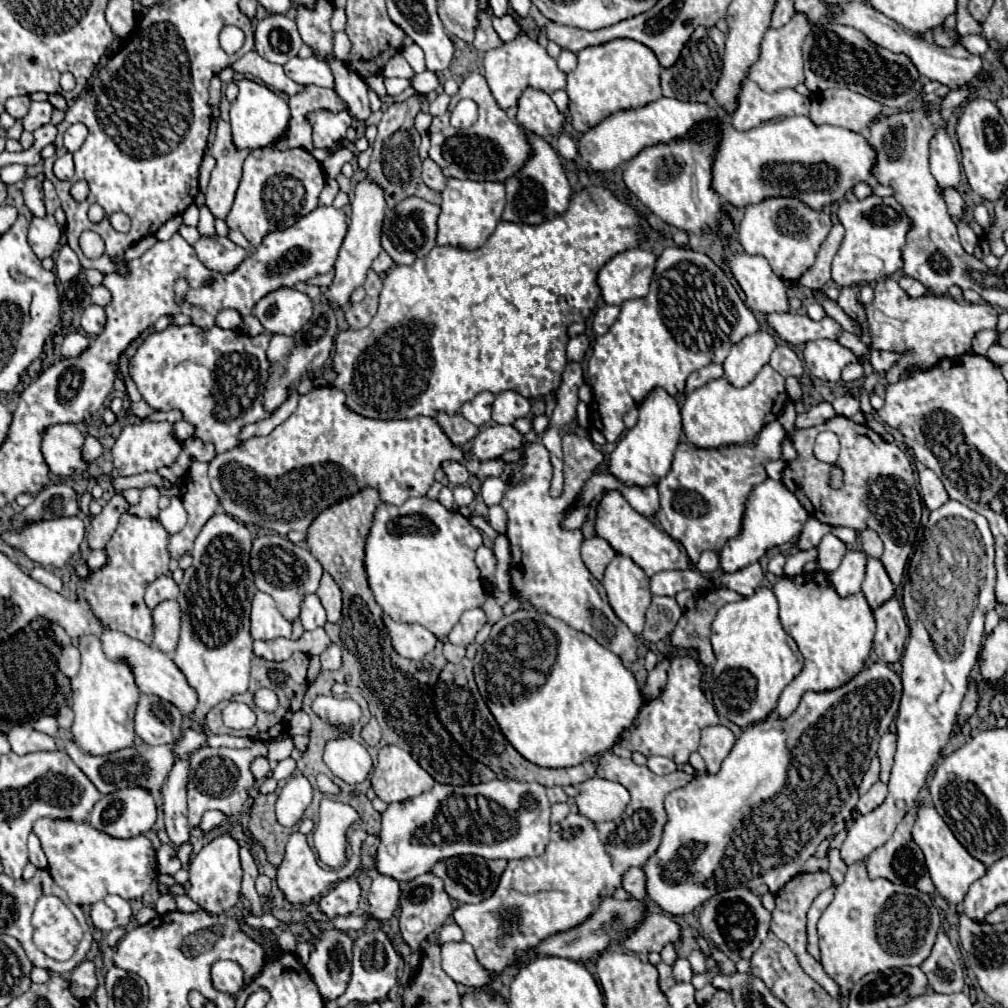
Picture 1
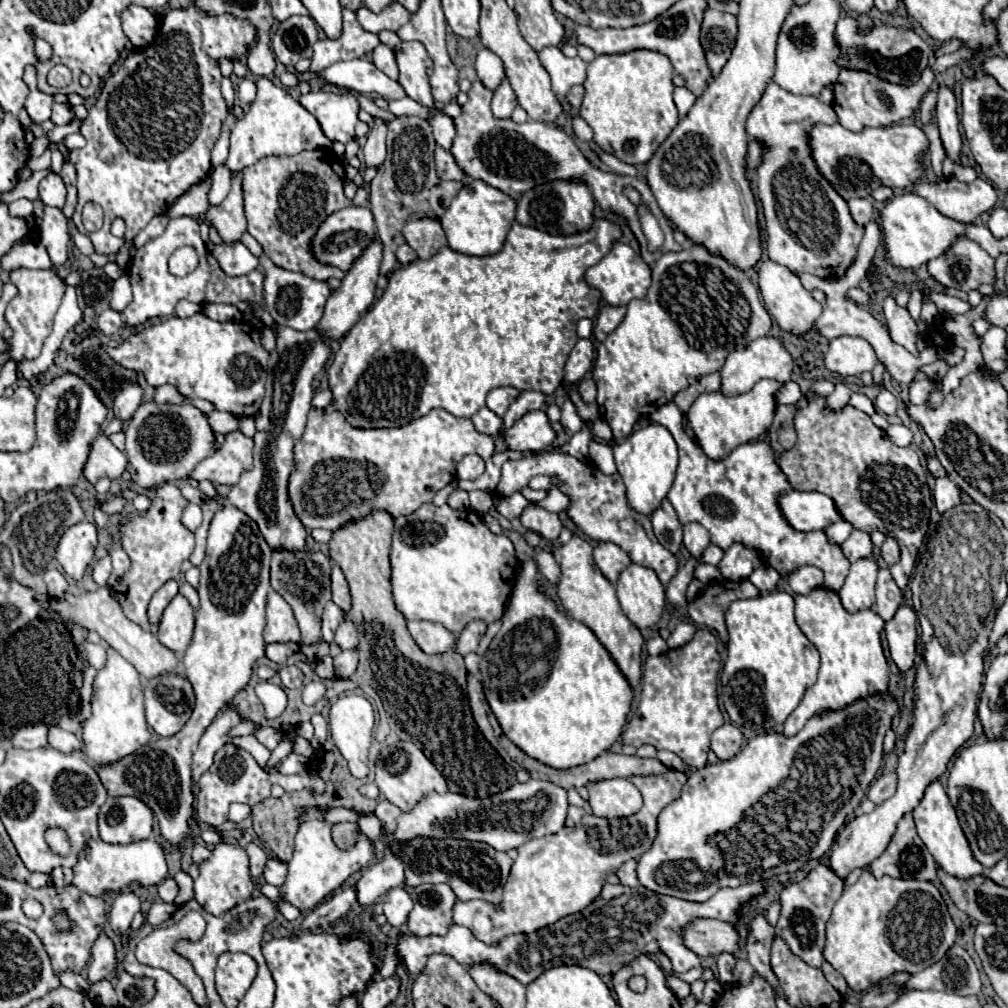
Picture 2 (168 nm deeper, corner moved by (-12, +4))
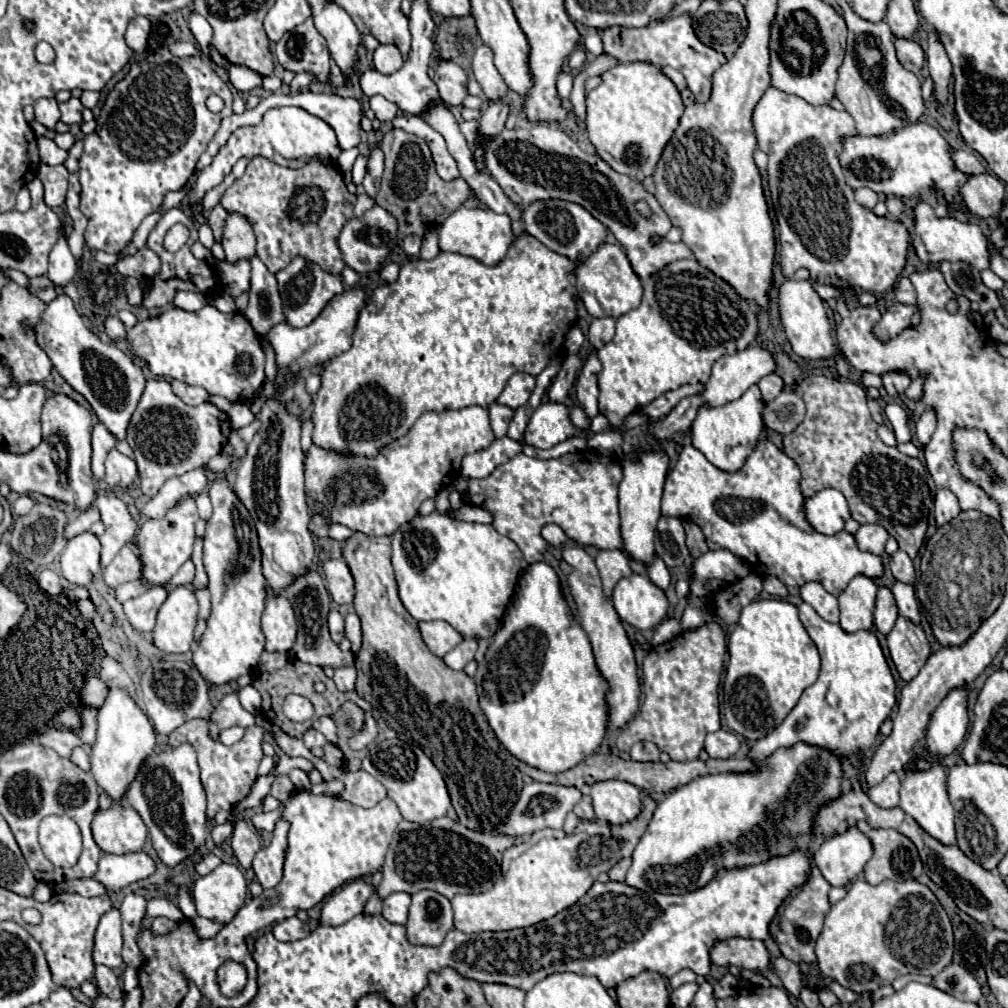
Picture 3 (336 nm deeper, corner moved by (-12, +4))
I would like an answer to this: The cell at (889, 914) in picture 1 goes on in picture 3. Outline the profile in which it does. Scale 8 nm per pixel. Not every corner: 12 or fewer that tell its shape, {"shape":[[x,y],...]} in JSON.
{"shape":[[854,880],[816,940],[858,994],[952,962],[950,920],[916,880]]}

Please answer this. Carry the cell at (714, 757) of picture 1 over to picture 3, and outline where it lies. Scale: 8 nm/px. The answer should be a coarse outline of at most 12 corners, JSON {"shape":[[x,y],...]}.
{"shape":[[718,730],[706,736],[710,758],[732,758],[740,748],[736,734]]}

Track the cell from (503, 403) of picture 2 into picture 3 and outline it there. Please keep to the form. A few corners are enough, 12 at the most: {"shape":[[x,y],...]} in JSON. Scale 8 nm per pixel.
{"shape":[[516,372],[498,396],[498,404],[520,408],[528,402],[536,378]]}

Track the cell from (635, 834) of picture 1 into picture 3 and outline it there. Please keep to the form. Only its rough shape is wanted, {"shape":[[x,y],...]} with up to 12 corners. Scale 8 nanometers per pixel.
{"shape":[[652,818],[592,820],[504,852],[484,894],[452,898],[466,934],[548,920],[628,858]]}

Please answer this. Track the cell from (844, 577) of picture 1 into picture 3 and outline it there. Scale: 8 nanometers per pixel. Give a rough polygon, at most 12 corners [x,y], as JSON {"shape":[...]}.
{"shape":[[856,576],[838,596],[844,632],[872,630],[876,584]]}

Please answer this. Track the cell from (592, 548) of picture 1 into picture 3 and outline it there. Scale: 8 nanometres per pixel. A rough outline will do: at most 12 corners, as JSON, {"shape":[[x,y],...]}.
{"shape":[[600,550],[600,570],[606,598],[620,578],[634,574],[622,550]]}

